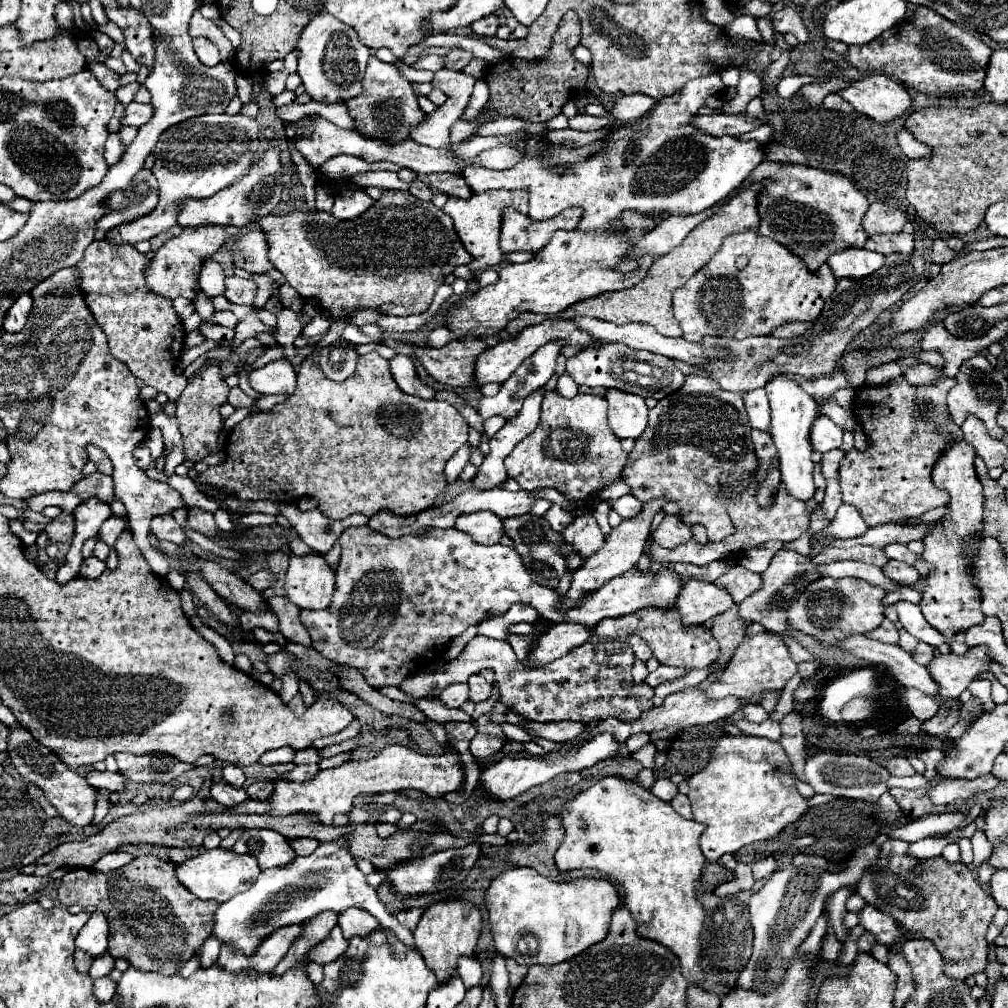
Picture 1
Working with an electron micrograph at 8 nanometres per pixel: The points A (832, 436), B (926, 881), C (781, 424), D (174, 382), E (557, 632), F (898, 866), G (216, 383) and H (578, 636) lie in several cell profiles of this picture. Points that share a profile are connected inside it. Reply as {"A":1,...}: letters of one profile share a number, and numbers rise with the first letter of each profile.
{"A":1,"B":2,"C":3,"D":4,"E":5,"F":2,"G":6,"H":5}

